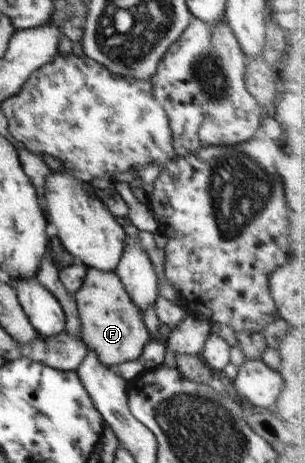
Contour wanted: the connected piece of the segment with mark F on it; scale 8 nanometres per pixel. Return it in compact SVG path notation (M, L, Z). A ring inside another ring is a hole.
M88 268L86 280L74 298L80 312L84 344L98 355L102 364L114 367L121 362L139 360L144 345L152 338L139 308L132 302L115 271Z

